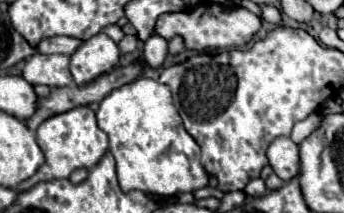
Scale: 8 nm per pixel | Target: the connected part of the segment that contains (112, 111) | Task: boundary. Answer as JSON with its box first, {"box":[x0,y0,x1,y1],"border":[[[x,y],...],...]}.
{"box":[97,77,209,195],"border":[[[139,77],[117,87],[99,103],[97,123],[109,135],[109,151],[117,161],[123,191],[139,189],[155,195],[177,195],[207,185],[209,175],[199,163],[199,145],[187,135],[167,85]]]}

